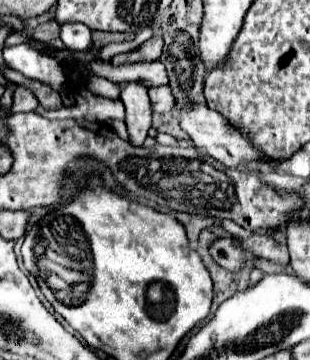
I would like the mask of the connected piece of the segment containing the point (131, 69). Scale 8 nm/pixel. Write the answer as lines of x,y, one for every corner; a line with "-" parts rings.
91,60
87,68
93,76
107,78
111,82
117,82
119,86
125,86
129,82
141,82
145,86
169,84
167,70
159,60
139,62
139,64
125,64
125,66
111,66
111,64
103,64
101,60

